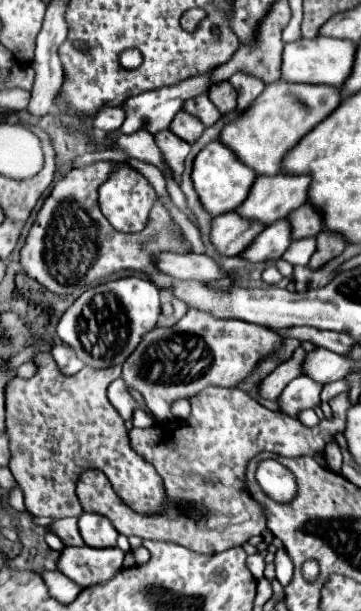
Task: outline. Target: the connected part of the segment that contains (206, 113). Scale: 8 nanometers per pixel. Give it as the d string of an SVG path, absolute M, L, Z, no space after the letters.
M204 92L204 94L196 96L196 98L190 98L190 102L186 102L184 110L188 110L190 114L194 114L196 118L200 118L204 126L212 126L222 116L220 110L210 102L208 92Z

